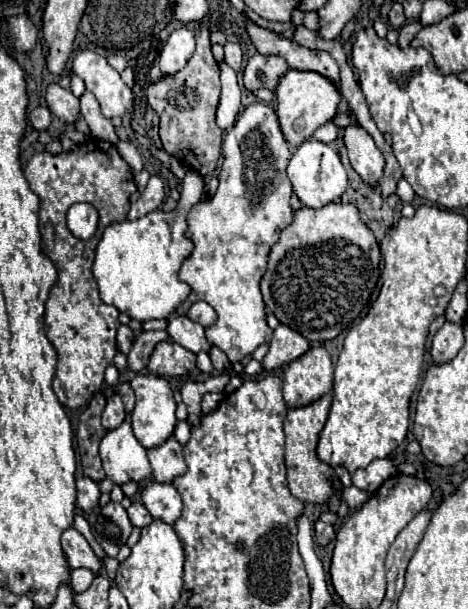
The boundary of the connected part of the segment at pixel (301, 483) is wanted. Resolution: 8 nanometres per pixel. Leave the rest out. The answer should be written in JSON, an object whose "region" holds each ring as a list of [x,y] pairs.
{"region":[[[331,394],[319,398],[317,402],[303,406],[303,408],[293,408],[289,410],[285,418],[285,464],[287,464],[287,482],[289,490],[295,498],[301,502],[311,502],[311,504],[325,504],[333,488],[329,484],[329,466],[319,460],[317,456],[317,442],[319,434],[327,422],[329,408],[331,408]]]}

